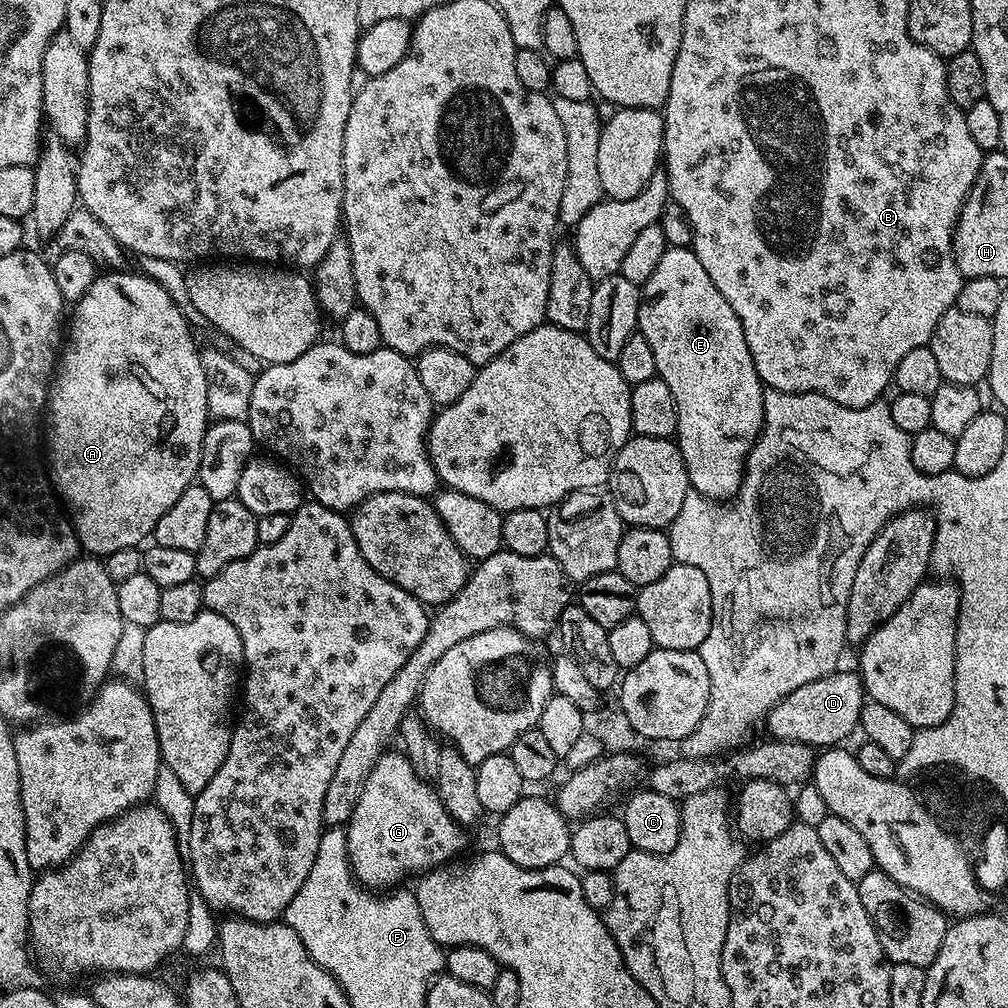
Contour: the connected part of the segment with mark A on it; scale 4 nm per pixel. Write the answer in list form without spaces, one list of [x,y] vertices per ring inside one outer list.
[[[108,270],[105,274],[97,275],[96,281],[90,286],[90,290],[86,290],[86,294],[82,299],[75,301],[73,310],[70,312],[70,323],[66,328],[66,343],[63,345],[62,351],[58,356],[58,363],[54,369],[54,375],[50,381],[48,390],[48,402],[46,405],[46,420],[52,425],[47,425],[46,432],[52,437],[46,440],[46,467],[50,473],[52,487],[58,493],[59,499],[66,505],[67,511],[70,513],[72,527],[76,529],[76,536],[80,539],[80,547],[85,553],[91,554],[96,558],[106,558],[110,554],[114,554],[114,550],[126,550],[127,548],[140,548],[151,537],[154,526],[158,522],[158,518],[162,518],[162,514],[166,514],[166,510],[170,510],[170,506],[174,506],[174,502],[178,502],[182,490],[186,490],[197,479],[200,471],[200,455],[202,454],[202,442],[204,434],[208,431],[210,417],[208,415],[208,407],[206,406],[207,394],[207,376],[204,373],[202,362],[200,361],[201,349],[196,348],[196,340],[192,337],[192,332],[188,329],[188,320],[184,317],[185,313],[170,298],[170,294],[166,294],[166,290],[162,290],[162,286],[157,280],[151,280],[148,276],[141,276],[139,271],[132,272],[112,272],[116,270]]]

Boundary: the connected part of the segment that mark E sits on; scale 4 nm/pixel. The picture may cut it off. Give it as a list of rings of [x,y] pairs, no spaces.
[[[669,247],[654,274],[642,285],[636,323],[646,342],[650,342],[650,350],[654,350],[657,377],[666,382],[670,394],[674,394],[678,410],[674,442],[680,447],[691,491],[709,500],[727,501],[727,496],[741,491],[744,466],[764,426],[766,385],[760,381],[758,370],[754,370],[754,358],[750,358],[738,314],[734,314],[730,302],[718,294],[718,286],[710,282],[710,274],[706,274],[691,247]]]

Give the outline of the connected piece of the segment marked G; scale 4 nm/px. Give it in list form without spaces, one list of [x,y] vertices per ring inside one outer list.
[[[388,750],[370,770],[344,837],[352,875],[361,885],[369,890],[392,890],[411,872],[430,872],[459,857],[456,855],[464,848],[464,832],[442,806],[435,787],[414,774],[414,766],[403,751]]]

